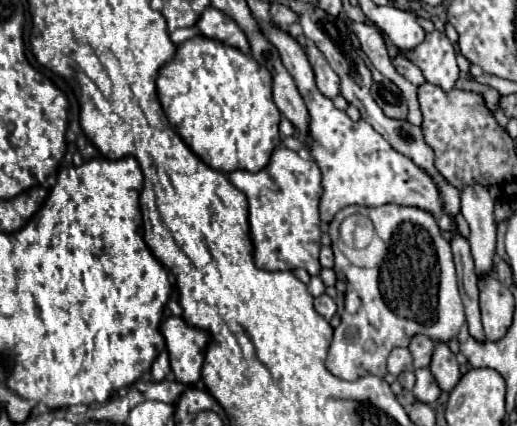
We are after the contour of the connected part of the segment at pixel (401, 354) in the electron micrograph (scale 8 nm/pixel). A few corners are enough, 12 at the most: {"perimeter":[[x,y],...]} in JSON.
{"perimeter":[[393,348],[387,370],[395,376],[413,370],[409,348]]}

